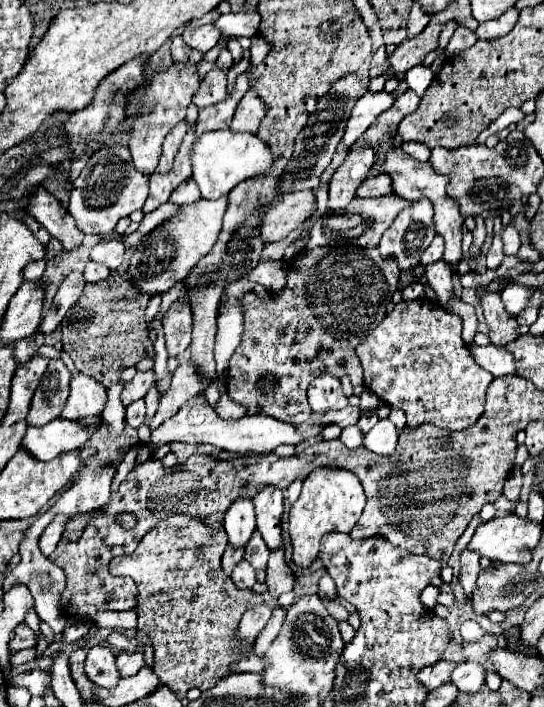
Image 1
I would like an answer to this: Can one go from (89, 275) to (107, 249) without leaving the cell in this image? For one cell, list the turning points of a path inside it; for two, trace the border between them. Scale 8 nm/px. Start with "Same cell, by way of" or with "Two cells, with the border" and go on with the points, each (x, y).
Two cells, with the border (89, 261), (105, 264), (111, 271)

